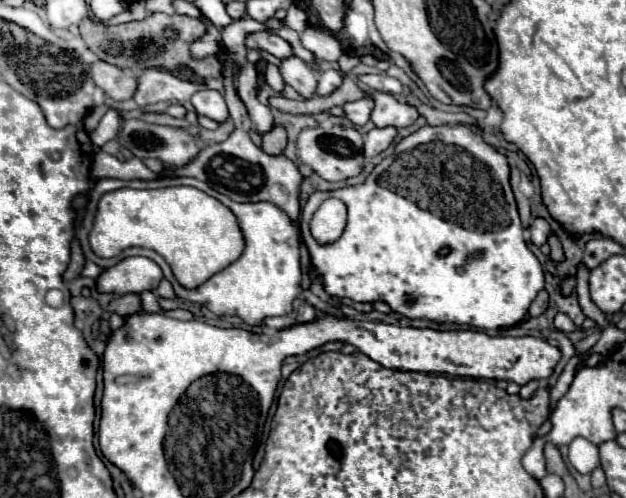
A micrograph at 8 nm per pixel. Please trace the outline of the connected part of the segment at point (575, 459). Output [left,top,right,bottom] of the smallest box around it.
[570,442,600,474]

